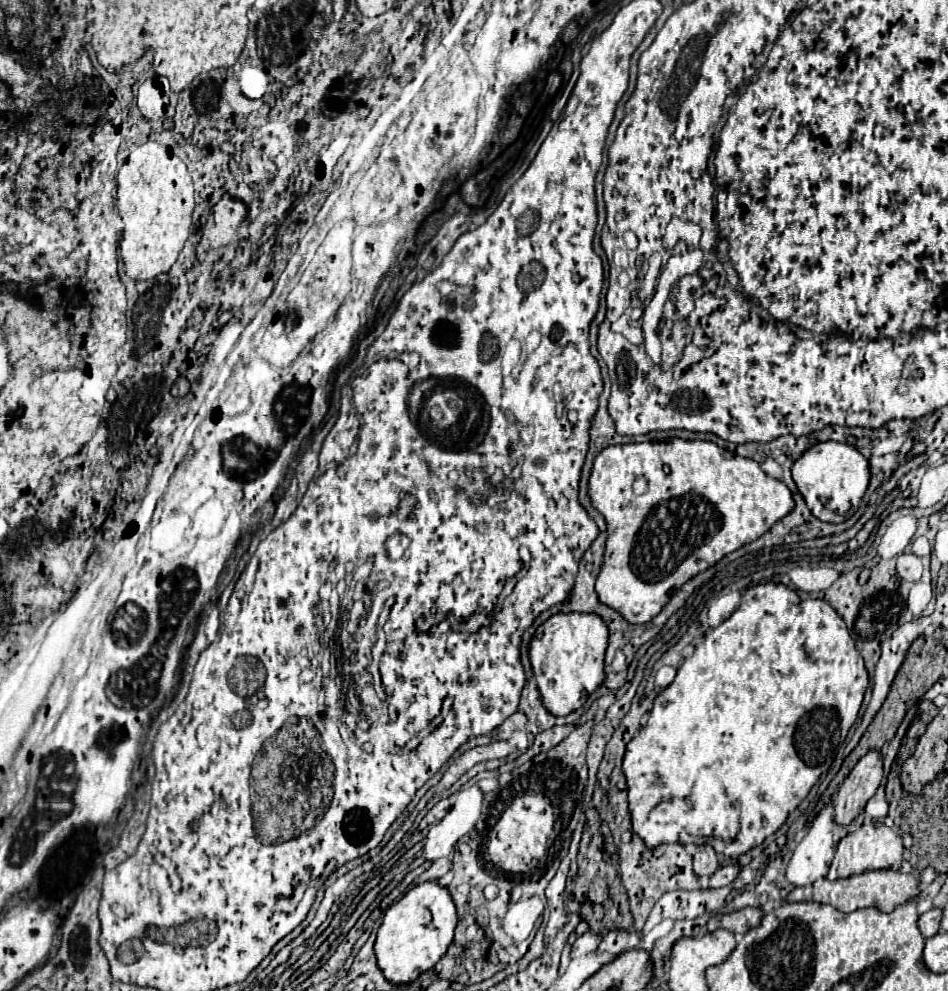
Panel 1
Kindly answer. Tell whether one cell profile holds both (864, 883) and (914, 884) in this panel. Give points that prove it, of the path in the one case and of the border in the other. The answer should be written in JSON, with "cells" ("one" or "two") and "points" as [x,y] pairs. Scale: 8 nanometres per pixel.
{"cells":"one","points":[[889,881]]}

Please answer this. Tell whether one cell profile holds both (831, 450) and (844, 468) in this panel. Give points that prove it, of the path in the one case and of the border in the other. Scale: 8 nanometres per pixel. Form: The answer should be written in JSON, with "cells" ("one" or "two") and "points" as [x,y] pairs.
{"cells":"one","points":[[833,463]]}

